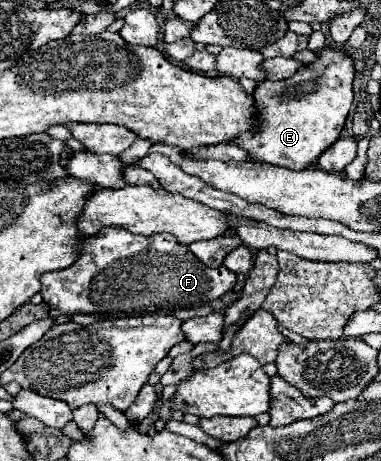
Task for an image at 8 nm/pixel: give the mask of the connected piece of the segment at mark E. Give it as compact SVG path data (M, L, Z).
M322 48L316 54L318 60L306 64L294 76L278 82L262 80L258 84L254 92L256 110L260 114L258 132L240 134L238 140L232 140L232 144L248 150L250 160L304 170L340 138L354 100L354 60L346 52L334 48Z

